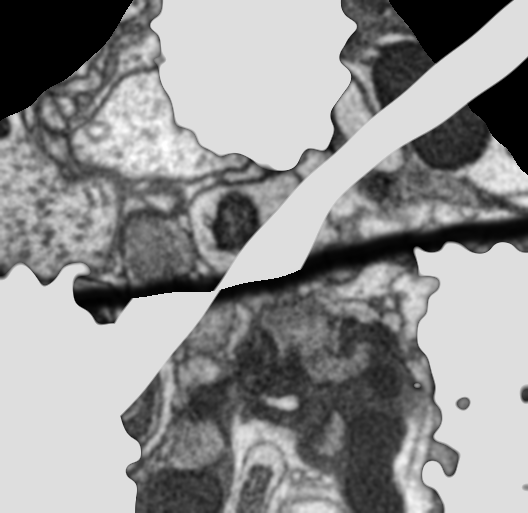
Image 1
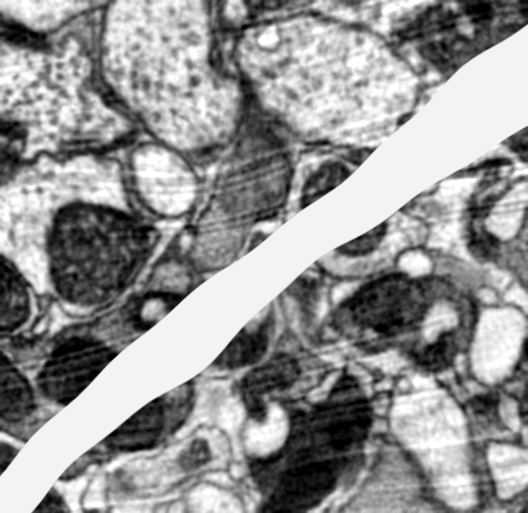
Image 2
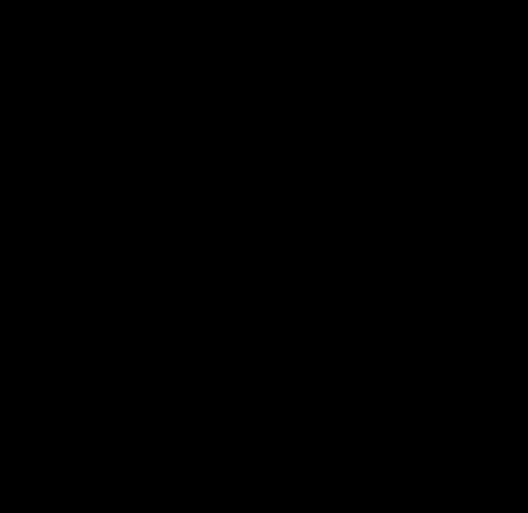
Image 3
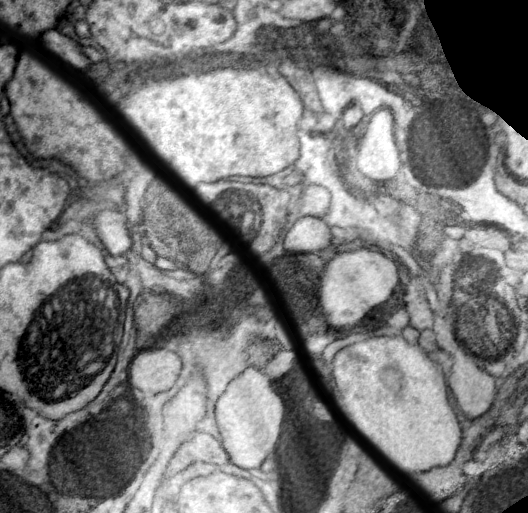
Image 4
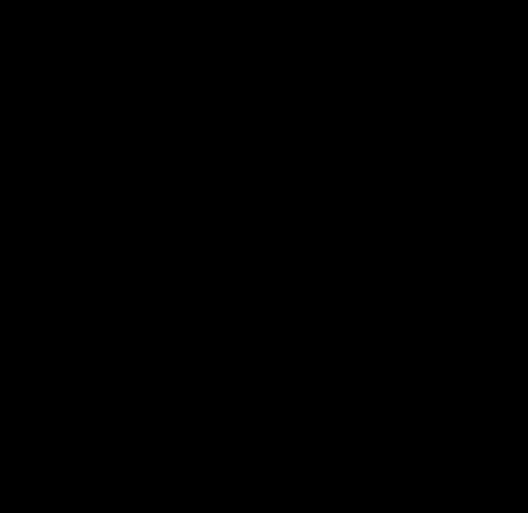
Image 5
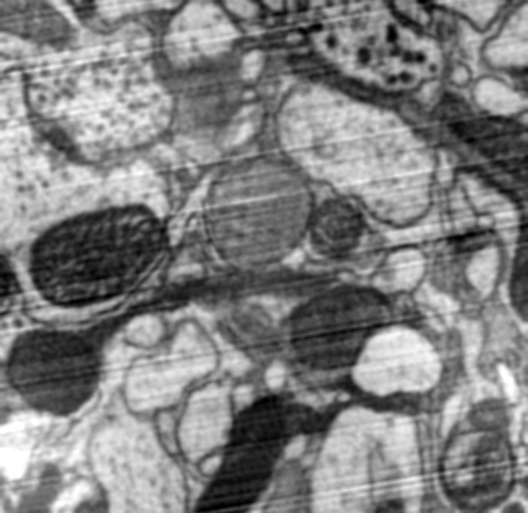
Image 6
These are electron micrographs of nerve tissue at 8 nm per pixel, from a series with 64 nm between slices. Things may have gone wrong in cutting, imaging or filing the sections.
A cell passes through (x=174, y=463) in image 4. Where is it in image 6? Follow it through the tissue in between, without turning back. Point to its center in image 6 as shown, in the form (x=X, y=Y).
(x=168, y=425)

